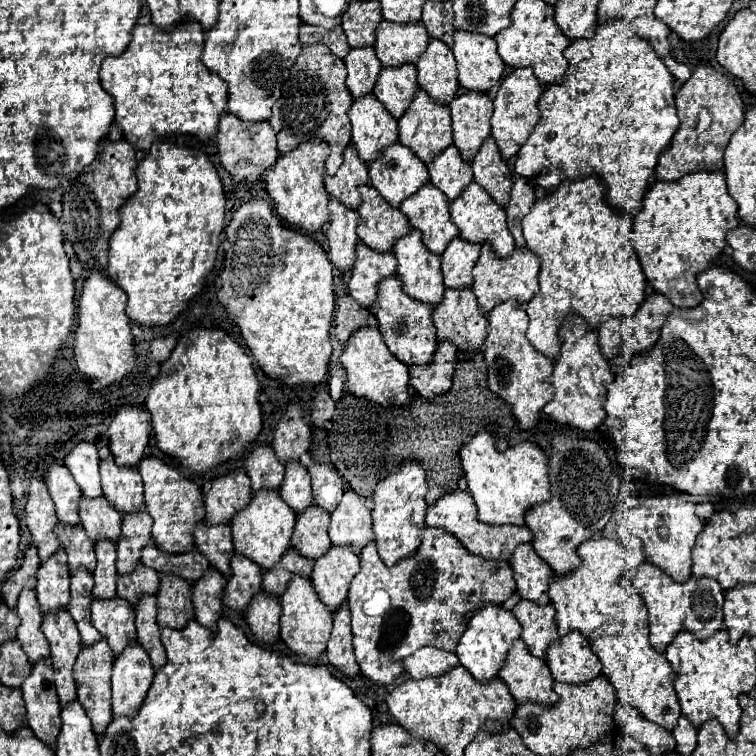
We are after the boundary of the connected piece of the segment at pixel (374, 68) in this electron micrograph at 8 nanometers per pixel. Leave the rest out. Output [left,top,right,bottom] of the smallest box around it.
[346,48,382,100]

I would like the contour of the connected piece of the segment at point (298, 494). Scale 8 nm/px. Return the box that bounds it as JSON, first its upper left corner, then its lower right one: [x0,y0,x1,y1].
[280,462,312,514]

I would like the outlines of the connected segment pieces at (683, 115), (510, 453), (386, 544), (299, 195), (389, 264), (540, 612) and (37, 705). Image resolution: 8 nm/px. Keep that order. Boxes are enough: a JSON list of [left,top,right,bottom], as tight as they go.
[[656,66,744,182],[462,428,552,526],[372,464,426,568],[264,140,330,232],[348,244,396,310],[512,600,560,660],[22,658,60,746]]

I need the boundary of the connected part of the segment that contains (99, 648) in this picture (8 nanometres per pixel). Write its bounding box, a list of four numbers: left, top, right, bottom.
[74,638,112,736]

